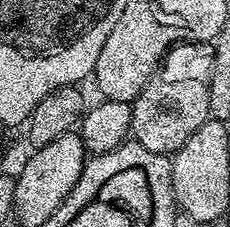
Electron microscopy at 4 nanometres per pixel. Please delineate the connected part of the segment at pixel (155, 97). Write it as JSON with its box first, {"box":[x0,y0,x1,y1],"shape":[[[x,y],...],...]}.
{"box":[131,42,214,153],"shape":[[[182,42],[172,47],[160,61],[152,79],[132,101],[131,137],[150,152],[176,153],[210,118],[210,80],[214,68],[212,42]]]}

